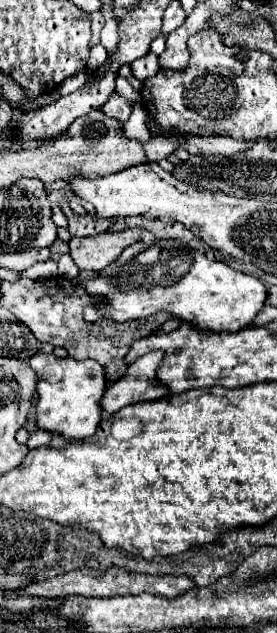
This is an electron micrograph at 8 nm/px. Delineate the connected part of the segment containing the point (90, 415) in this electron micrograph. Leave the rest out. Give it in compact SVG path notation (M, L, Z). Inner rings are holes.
M36 353L32 361L28 361L30 367L36 371L38 385L38 403L36 403L36 425L44 431L58 433L66 441L82 441L92 437L100 425L100 397L104 395L104 369L100 369L100 363L86 359L76 361L72 357L58 359L54 355ZM52 363L56 363L52 367Z

